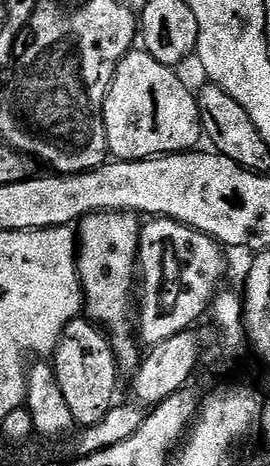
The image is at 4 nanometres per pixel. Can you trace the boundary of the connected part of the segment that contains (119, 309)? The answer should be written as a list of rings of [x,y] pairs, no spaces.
[[[92,212],[79,224],[77,273],[81,279],[83,312],[109,337],[117,367],[132,374],[141,364],[143,355],[135,331],[135,277],[137,251],[141,241],[142,221],[132,212]]]

